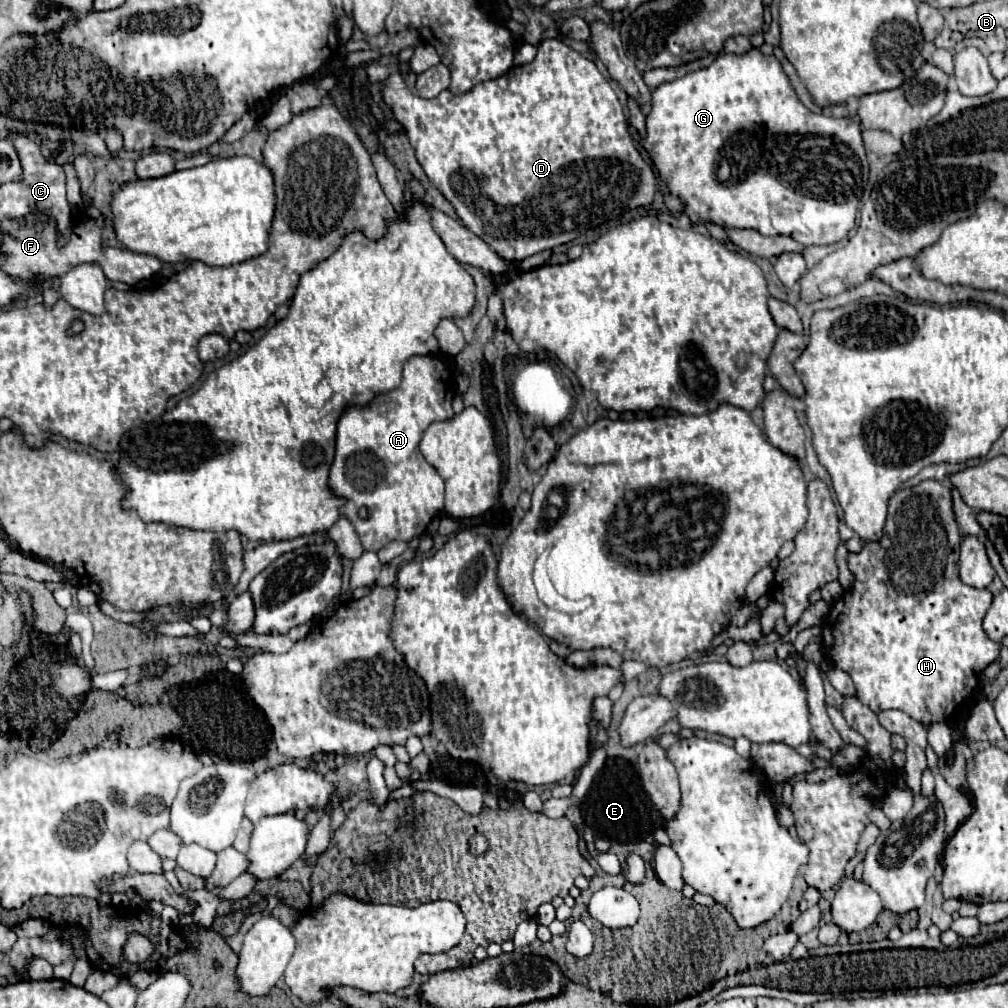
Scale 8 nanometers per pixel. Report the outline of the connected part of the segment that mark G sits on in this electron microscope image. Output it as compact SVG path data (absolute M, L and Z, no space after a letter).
M753 48L751 52L747 52L747 54L743 54L743 56L737 56L737 54L721 54L709 68L697 70L697 72L689 72L689 74L677 78L675 82L661 84L661 86L653 92L653 110L651 110L649 116L647 116L647 138L645 138L643 146L645 146L645 150L649 152L653 164L657 166L661 178L667 182L671 194L677 194L677 196L685 202L685 214L691 218L691 222L715 222L715 224L719 224L719 226L723 226L723 228L753 228L753 230L757 230L757 232L763 234L763 236L791 236L791 238L795 238L797 242L801 242L801 244L805 244L805 246L809 246L809 244L821 244L821 246L825 246L825 244L835 244L835 242L847 238L847 234L849 234L849 232L853 230L853 226L855 226L857 204L859 204L861 188L863 188L863 182L865 182L863 176L867 176L867 158L865 158L865 148L863 148L863 140L861 140L861 126L859 126L853 118L833 118L833 116L825 116L825 114L815 114L815 112L811 112L811 110L809 110L807 106L803 106L803 102L797 98L795 88L791 86L789 76L783 72L779 60L777 60L775 56L765 56L765 54L761 54L757 48Z

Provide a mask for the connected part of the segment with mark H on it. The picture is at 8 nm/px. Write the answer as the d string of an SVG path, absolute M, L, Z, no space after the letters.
M925 480L925 482L921 482L913 488L903 488L903 490L895 492L889 500L889 518L887 518L887 526L885 526L885 534L879 540L879 544L871 546L867 542L859 554L849 556L849 568L855 574L855 584L853 584L851 592L847 592L841 600L837 600L831 606L831 612L829 612L829 618L827 618L827 658L833 660L835 668L841 668L847 674L851 674L851 678L857 686L859 700L863 704L867 704L873 712L901 710L901 712L909 714L913 720L921 722L925 728L929 728L935 722L947 722L947 718L955 712L955 708L965 698L969 698L973 694L973 690L977 688L981 670L985 670L985 666L989 666L999 656L1001 644L991 640L987 636L987 632L983 630L983 620L985 620L985 614L991 606L993 596L991 596L989 590L977 590L977 588L971 588L971 586L967 586L959 580L959 568L957 568L959 544L961 544L961 534L959 534L959 526L957 526L957 522L953 518L953 512L951 512L951 492L949 492L949 488L945 488L937 480Z

